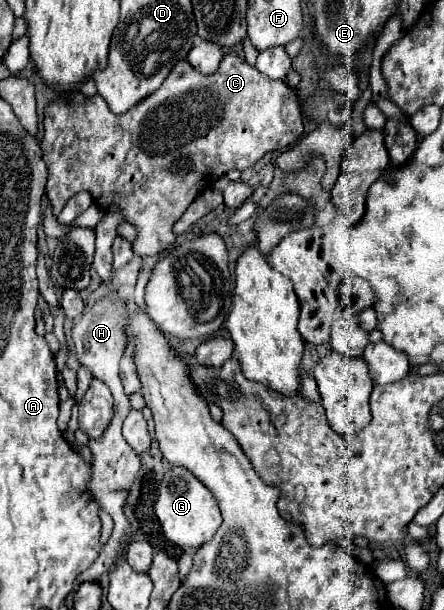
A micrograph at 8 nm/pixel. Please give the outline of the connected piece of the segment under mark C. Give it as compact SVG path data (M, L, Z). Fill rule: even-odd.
M231 52L223 56L213 76L201 76L187 60L181 60L157 92L125 114L113 114L99 94L87 98L81 92L77 92L71 102L61 98L47 106L45 136L41 140L43 160L49 168L45 194L57 216L71 196L87 190L103 212L121 212L125 222L135 226L137 236L131 246L137 256L157 256L175 242L177 234L173 232L173 224L199 192L207 190L231 168L245 170L255 166L269 152L287 150L299 140L301 132L303 120L295 90L283 80L267 78Z

